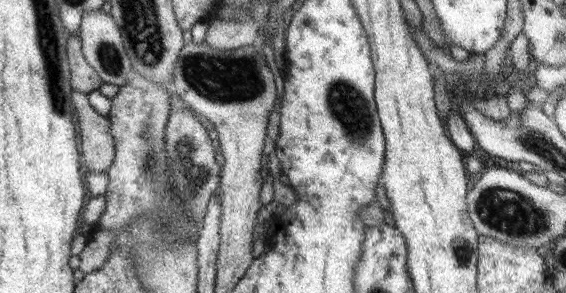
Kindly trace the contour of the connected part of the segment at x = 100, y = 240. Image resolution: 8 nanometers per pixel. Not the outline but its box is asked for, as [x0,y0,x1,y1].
[80,229,116,273]

